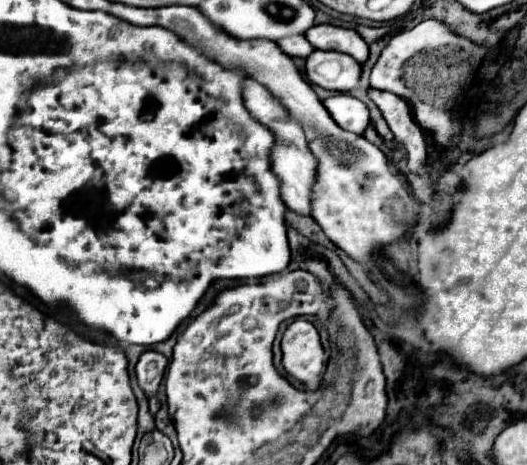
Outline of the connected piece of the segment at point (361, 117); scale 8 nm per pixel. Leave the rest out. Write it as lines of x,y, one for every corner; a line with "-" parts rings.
335,94
327,100
323,100
325,108
329,110
331,118
345,130
355,132
355,134
363,134
367,124
369,124
369,110
367,106
349,96
349,94

